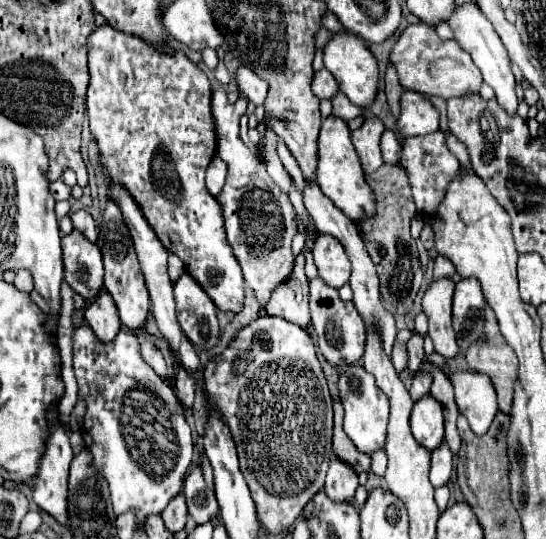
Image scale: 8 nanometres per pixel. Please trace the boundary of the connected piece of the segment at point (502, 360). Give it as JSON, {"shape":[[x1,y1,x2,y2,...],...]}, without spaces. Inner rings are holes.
{"shape":[[487,307,485,319,487,319,485,323,487,341,481,345,479,343,473,345,465,353,465,357,473,371,485,373,491,379,497,391,499,411,507,415,511,409,515,383,517,383,517,355,513,353,513,349,507,345,505,337,501,335,491,307]]}

